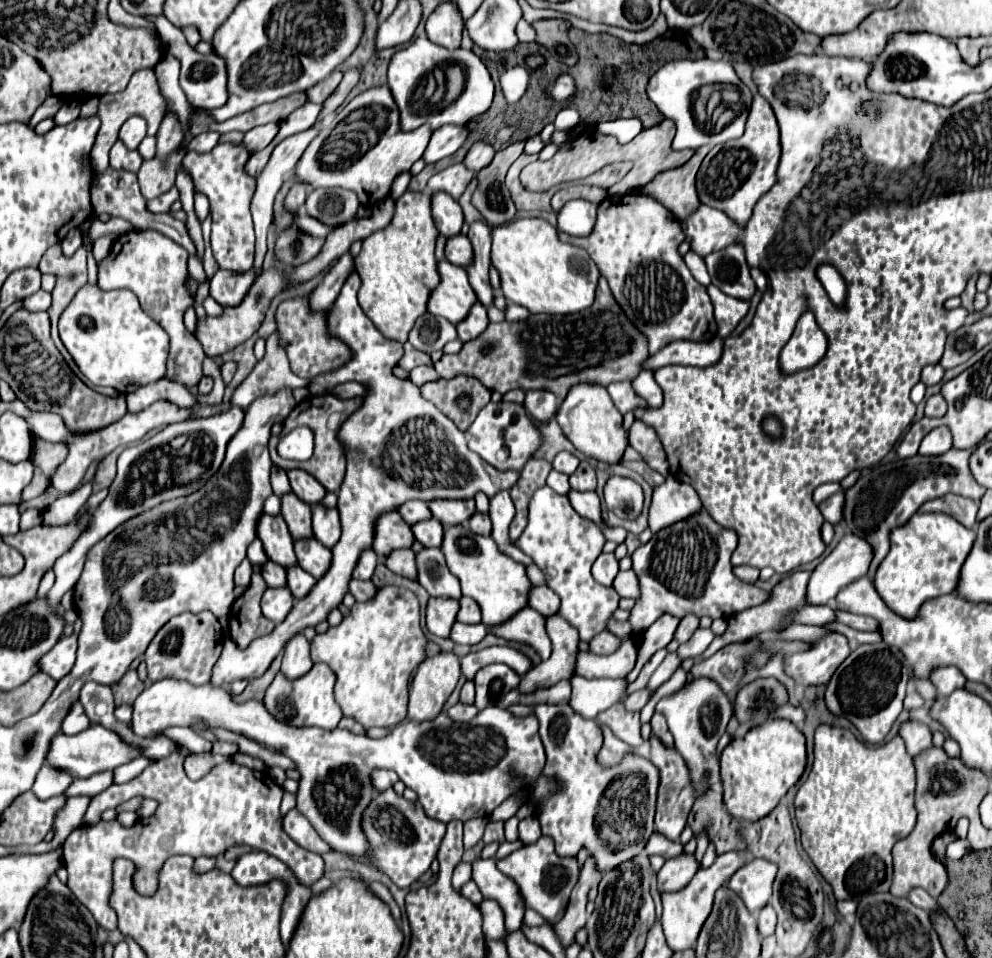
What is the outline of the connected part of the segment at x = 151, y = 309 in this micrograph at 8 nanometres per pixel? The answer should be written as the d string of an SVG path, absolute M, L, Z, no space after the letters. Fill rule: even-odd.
M156 230L126 232L116 238L110 254L98 262L98 288L130 288L140 300L142 310L170 336L170 352L178 352L172 360L172 380L178 384L196 386L202 378L204 350L182 322L184 310L192 304L186 290L186 258L188 252L182 246Z

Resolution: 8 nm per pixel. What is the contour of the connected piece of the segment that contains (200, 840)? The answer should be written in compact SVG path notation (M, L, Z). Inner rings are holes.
M180 746L180 750L172 752L168 758L152 762L140 776L130 782L112 784L93 797L84 816L84 824L98 824L76 828L62 844L62 858L68 870L68 888L106 930L116 930L118 926L118 918L108 906L112 862L116 856L126 856L138 866L134 886L144 896L152 896L156 892L158 870L166 858L174 854L188 854L192 858L218 856L228 846L238 844L246 844L276 856L278 860L288 864L298 880L306 886L310 886L324 874L324 860L318 854L296 846L296 842L292 842L292 838L288 838L288 834L282 830L282 788L266 772L258 772L256 776L256 772L246 766L222 762L214 766L206 776L192 782L184 772L184 758L188 754L190 750ZM136 796L154 798L158 802L152 818L136 820L130 828L124 828L118 820L100 822L100 814L104 810L116 808L118 804L128 802Z

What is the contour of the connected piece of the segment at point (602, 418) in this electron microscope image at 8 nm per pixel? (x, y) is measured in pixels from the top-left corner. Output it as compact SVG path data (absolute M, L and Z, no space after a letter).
M596 384L572 386L566 400L558 408L556 422L560 424L564 436L582 454L596 458L596 460L602 460L602 462L608 462L608 464L618 464L622 460L624 450L628 446L628 436L622 426L622 414L616 410L606 388L596 386Z

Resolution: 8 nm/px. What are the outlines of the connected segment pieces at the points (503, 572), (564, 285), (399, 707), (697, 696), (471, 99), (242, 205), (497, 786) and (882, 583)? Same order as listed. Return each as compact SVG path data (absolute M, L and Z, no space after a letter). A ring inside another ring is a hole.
M464 522L456 526L444 526L440 550L446 556L448 570L460 580L462 594L478 602L482 610L482 622L486 626L506 622L512 614L516 614L516 610L522 610L524 604L528 604L528 590L532 584L528 582L526 568L504 556L490 536L474 534Z
M520 218L492 228L492 266L500 274L508 302L528 308L532 314L574 314L592 304L598 268L584 248L558 240L558 230L542 218Z
M382 586L366 602L356 602L338 626L316 634L310 642L314 662L324 662L336 674L334 698L344 716L358 720L364 728L396 726L406 718L408 678L426 658L426 636L420 628L418 598L398 586Z
M698 678L686 684L678 694L662 698L656 704L655 711L662 712L666 716L668 730L672 732L674 738L674 748L680 752L680 756L688 766L694 796L696 798L702 796L712 784L720 782L720 766L718 766L720 756L716 752L716 744L720 736L726 732L728 720L732 716L728 696L720 692L720 688L714 682L708 682L708 678Z
M418 38L412 44L406 46L404 52L396 52L392 56L390 68L388 68L388 88L392 90L392 96L400 110L400 128L404 132L416 130L422 124L428 124L432 130L444 126L444 124L466 124L472 118L484 114L494 96L494 82L490 78L488 68L484 62L472 52L436 52L436 44L432 44L428 38ZM450 54L450 58L448 58ZM456 54L456 62L454 62ZM438 66L460 66L464 74L464 88L462 92L448 102L446 100L446 70Z
M220 142L210 152L186 152L182 166L194 182L194 192L204 194L210 200L212 216L212 254L220 268L244 272L252 268L254 262L254 228L250 216L250 200L256 188L256 180L246 174L244 166L250 158L250 152L244 144Z
M164 678L154 684L148 684L146 690L142 692L136 702L134 702L134 716L132 716L132 730L134 734L142 738L154 738L162 730L170 726L194 726L194 724L204 724L204 726L218 726L226 728L238 734L246 734L254 738L260 744L266 744L288 758L292 758L298 766L298 772L302 774L300 778L300 788L298 788L298 810L310 820L314 830L322 836L326 844L330 844L338 852L362 856L368 848L368 842L364 838L364 832L360 830L360 812L364 812L364 806L374 796L374 788L370 782L370 772L372 768L390 768L394 770L400 780L412 788L418 794L418 802L422 804L424 812L428 818L440 820L448 824L450 820L470 820L470 818L486 818L492 814L496 806L500 806L508 796L512 796L516 790L530 786L536 782L536 778L542 774L546 756L544 756L544 746L538 736L538 720L534 714L518 718L510 714L508 710L488 706L480 710L474 720L470 722L454 722L448 718L446 712L438 714L434 720L426 722L406 722L388 732L384 738L368 738L364 734L352 734L348 730L322 730L316 726L310 728L296 728L288 726L282 722L276 722L268 710L264 710L264 704L258 700L248 700L244 704L236 704L230 700L230 694L212 686L212 684L202 684L194 686L186 680L176 680L176 678Z
M916 512L904 526L892 530L890 550L878 564L874 576L876 592L896 614L912 618L928 598L956 590L956 574L960 574L960 566L972 548L972 538L976 538L974 530L960 526L960 522L948 514Z

